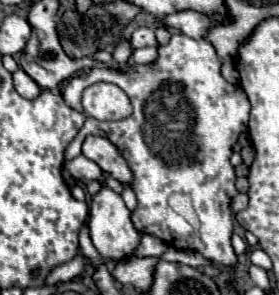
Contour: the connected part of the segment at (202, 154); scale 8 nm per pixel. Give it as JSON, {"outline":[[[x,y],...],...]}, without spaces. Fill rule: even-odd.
{"outline":[[[176,32],[166,46],[158,46],[158,58],[152,64],[132,64],[124,70],[94,66],[86,78],[72,78],[62,92],[70,108],[80,112],[80,96],[86,86],[112,82],[128,94],[134,110],[128,118],[118,122],[86,118],[76,138],[66,148],[66,160],[80,154],[80,146],[88,134],[108,138],[132,170],[132,186],[138,198],[138,206],[132,212],[134,228],[174,248],[200,252],[216,264],[234,266],[236,254],[230,246],[234,232],[230,202],[238,190],[234,186],[236,174],[230,164],[230,154],[238,134],[246,130],[250,102],[240,86],[232,86],[222,78],[220,66],[222,60],[208,40],[194,40]],[[178,192],[192,198],[198,228],[170,208],[170,196]]]}

